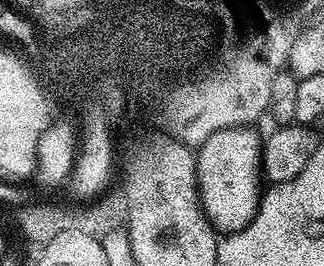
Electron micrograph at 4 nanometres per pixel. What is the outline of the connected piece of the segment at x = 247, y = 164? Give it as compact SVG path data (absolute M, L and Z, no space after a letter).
M242 126L213 130L198 147L195 175L199 178L199 202L216 231L243 230L255 219L261 197L257 178L261 174L261 138L253 130Z

